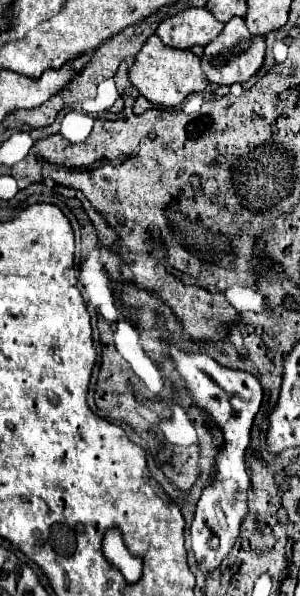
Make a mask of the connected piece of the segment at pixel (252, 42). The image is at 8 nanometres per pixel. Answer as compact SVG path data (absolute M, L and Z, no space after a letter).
M233 17L231 21L225 23L219 37L215 37L209 45L205 45L205 53L201 57L201 69L205 77L217 85L245 83L263 65L263 57L265 57L265 39L249 33L241 17Z

